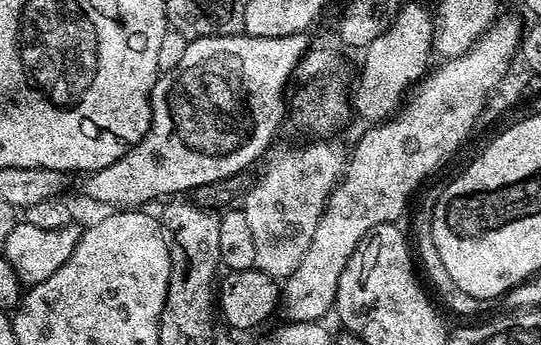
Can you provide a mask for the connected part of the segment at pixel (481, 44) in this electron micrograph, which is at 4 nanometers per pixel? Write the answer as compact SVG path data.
M499 17L493 26L489 26L475 40L466 54L447 58L438 64L442 66L435 65L423 77L421 83L413 87L408 101L393 118L381 124L371 125L367 129L370 131L355 144L354 155L350 154L345 163L344 173L326 202L308 250L293 274L285 279L287 282L281 287L280 314L286 317L283 319L287 323L318 322L329 310L331 313L335 309L340 272L344 272L360 240L364 240L368 231L380 224L397 223L399 221L397 218L406 210L406 201L409 200L410 193L421 184L422 178L428 177L445 158L452 157L461 148L462 141L470 134L470 129L479 125L478 117L485 108L488 97L511 69L510 61L519 53L523 37L524 26L521 26L516 19Z

